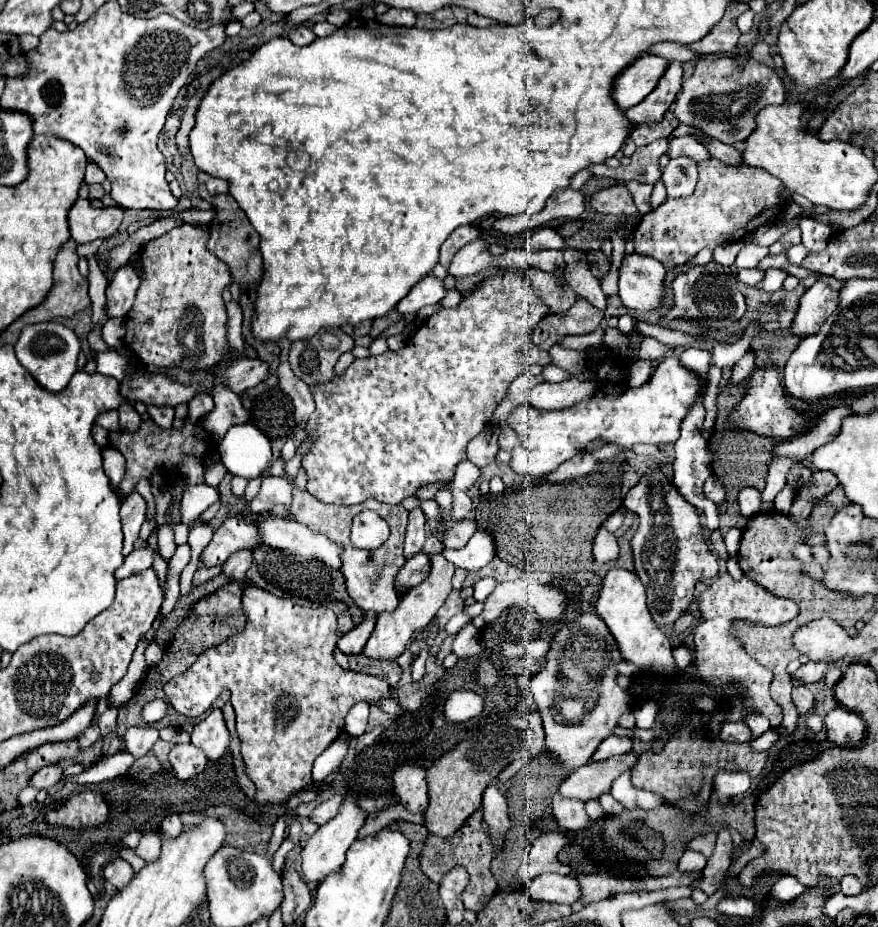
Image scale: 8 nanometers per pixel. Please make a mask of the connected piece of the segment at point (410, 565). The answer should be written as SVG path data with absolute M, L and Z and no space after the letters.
M416 554L410 560L406 560L406 564L400 568L396 580L394 580L394 590L404 588L404 592L408 592L410 588L414 588L416 584L420 584L430 570L430 560L426 554Z

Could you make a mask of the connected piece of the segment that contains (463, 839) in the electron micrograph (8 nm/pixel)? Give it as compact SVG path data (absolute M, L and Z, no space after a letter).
M478 808L458 830L454 836L450 838L442 838L442 836L428 836L426 844L424 844L424 850L420 854L422 858L422 870L424 874L428 874L428 878L432 882L440 882L444 878L446 872L450 872L454 866L464 866L466 872L470 874L470 882L466 886L466 892L462 894L462 900L464 900L464 906L466 908L478 908L478 900L482 896L488 896L488 894L494 894L498 884L496 884L496 878L494 874L490 872L490 864L494 860L494 854L496 854L496 848L490 840L490 836L484 832L482 828L482 808Z

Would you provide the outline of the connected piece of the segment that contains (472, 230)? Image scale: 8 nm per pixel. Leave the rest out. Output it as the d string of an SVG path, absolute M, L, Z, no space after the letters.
M472 224L458 226L458 228L446 238L446 242L444 242L442 248L440 248L440 264L442 264L444 268L448 268L450 262L452 262L452 258L454 258L454 254L456 254L464 244L476 240L478 234L480 234L478 228L472 226Z

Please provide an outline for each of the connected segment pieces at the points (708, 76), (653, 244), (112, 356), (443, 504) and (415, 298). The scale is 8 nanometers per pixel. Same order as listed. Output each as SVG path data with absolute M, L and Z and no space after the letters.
M736 58L700 60L694 74L684 80L684 88L676 98L674 114L682 124L694 126L710 138L730 146L740 146L756 128L756 116L764 106L786 102L788 88L774 68L748 58L740 64Z
M708 158L698 162L698 184L692 196L688 198L666 198L662 206L656 210L648 212L640 224L634 230L634 240L636 240L636 252L648 254L656 258L658 262L664 264L666 270L672 270L676 266L682 266L688 262L690 256L698 254L702 248L714 250L718 244L728 242L728 240L740 240L752 234L756 228L776 222L778 218L784 216L784 184L778 178L772 178L762 168L754 168L740 160L740 164L726 164L716 158Z
M109 349L108 352L96 352L94 358L98 362L98 372L100 374L112 376L120 382L123 380L128 360L117 350Z
M438 490L436 492L436 502L440 504L440 508L442 508L442 514L444 516L448 516L448 512L450 512L450 506L452 506L452 494L448 492L448 490Z
M428 274L420 284L416 284L406 298L402 298L396 306L398 312L402 314L410 314L410 312L418 312L420 308L428 306L428 304L436 304L440 302L444 296L448 294L444 280L436 278L434 274Z

